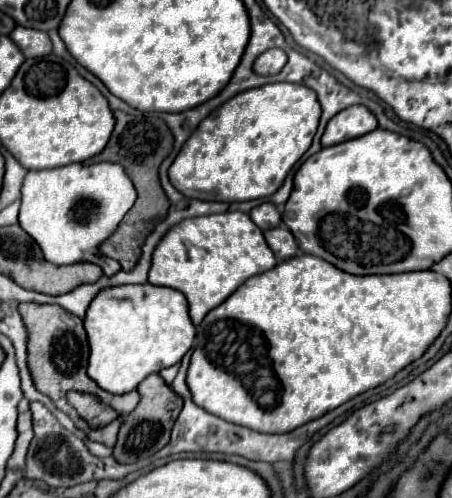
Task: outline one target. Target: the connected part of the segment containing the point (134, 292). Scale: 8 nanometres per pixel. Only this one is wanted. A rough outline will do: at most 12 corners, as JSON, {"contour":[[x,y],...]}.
{"contour":[[109,286],[83,326],[87,374],[127,394],[195,338],[185,296]]}

